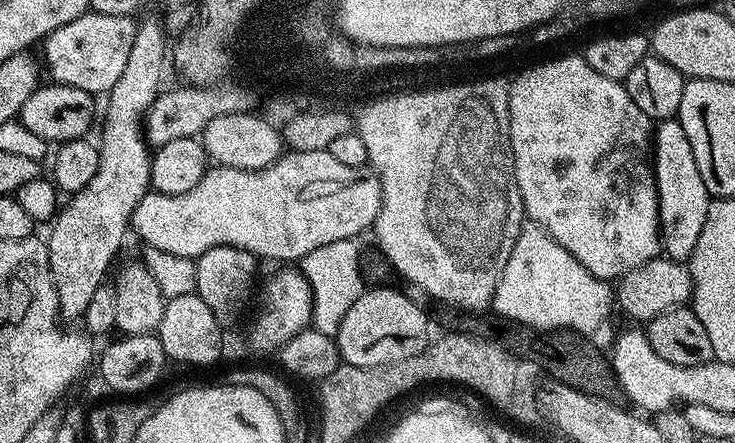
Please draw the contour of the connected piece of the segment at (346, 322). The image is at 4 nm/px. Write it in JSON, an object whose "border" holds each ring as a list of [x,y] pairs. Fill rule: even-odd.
{"border":[[[369,287],[346,310],[335,334],[336,349],[349,368],[380,368],[418,354],[430,343],[428,316],[408,296],[392,288]]]}

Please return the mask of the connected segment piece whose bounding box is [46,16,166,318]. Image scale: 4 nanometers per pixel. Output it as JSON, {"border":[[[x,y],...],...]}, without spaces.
{"border":[[[152,16],[141,19],[136,25],[134,46],[130,46],[130,58],[126,58],[126,70],[122,70],[122,78],[114,82],[112,91],[106,96],[108,114],[104,137],[98,140],[98,174],[81,192],[71,193],[69,200],[72,201],[65,208],[63,205],[51,221],[52,233],[46,236],[48,261],[60,311],[65,317],[83,317],[94,290],[105,283],[107,276],[104,275],[112,259],[119,254],[124,235],[129,235],[134,206],[138,206],[150,190],[153,153],[144,139],[142,121],[144,113],[162,91],[160,71],[164,68],[164,60],[166,64],[163,26]]]}

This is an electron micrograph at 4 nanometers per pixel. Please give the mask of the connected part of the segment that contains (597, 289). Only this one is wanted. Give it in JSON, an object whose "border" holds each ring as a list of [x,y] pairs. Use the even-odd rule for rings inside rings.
{"border":[[[535,226],[521,228],[514,242],[514,250],[510,250],[510,262],[506,262],[506,270],[502,270],[502,278],[492,295],[491,307],[495,315],[518,324],[529,324],[532,328],[567,328],[569,332],[589,334],[596,332],[604,324],[608,311],[614,308],[614,288],[607,280],[600,280],[570,250],[566,250],[549,232]]]}

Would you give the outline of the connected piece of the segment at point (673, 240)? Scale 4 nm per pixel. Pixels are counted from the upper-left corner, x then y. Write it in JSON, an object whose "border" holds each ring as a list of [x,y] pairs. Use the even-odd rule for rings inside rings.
{"border":[[[679,119],[661,120],[655,125],[652,133],[650,163],[652,176],[656,179],[656,199],[660,202],[663,255],[670,260],[691,261],[692,251],[698,242],[698,234],[702,234],[702,226],[706,226],[710,197],[706,190],[706,182],[702,182],[702,174],[698,174],[698,162],[694,162],[694,149],[690,147],[690,138],[686,138],[686,130],[682,130]]]}

